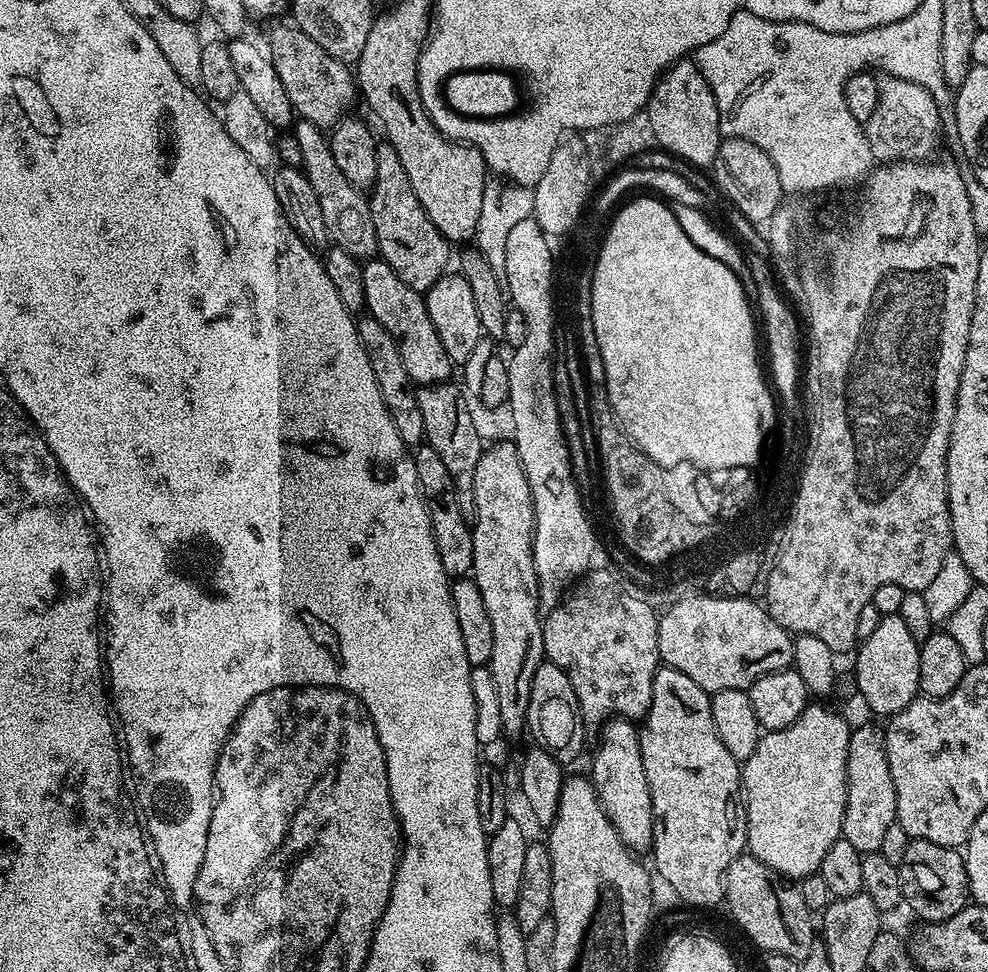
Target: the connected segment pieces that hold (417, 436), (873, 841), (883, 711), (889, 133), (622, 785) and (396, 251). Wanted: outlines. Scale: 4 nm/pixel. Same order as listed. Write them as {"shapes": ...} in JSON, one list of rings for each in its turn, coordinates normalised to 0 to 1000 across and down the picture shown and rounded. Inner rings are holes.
{"shapes":[[[[368,323],[360,329],[362,348],[366,352],[366,360],[370,360],[370,368],[374,372],[374,381],[379,381],[379,390],[383,392],[383,401],[387,405],[387,414],[391,414],[391,422],[399,434],[399,442],[403,442],[403,451],[414,459],[430,456],[427,438],[427,422],[423,422],[422,396],[418,395],[415,385],[411,385],[411,376],[407,372],[407,364],[403,364],[403,356],[399,348],[395,348],[395,340],[383,331],[383,327]]],[[[870,745],[861,750],[856,796],[856,833],[852,846],[852,862],[871,879],[889,877],[897,863],[897,854],[907,847],[907,814],[901,800],[901,784],[897,780],[896,750],[887,745]]],[[[910,632],[892,634],[885,652],[869,659],[865,675],[866,708],[881,731],[902,739],[928,719],[931,712],[931,663],[921,653],[921,647]]],[[[898,76],[890,79],[891,110],[874,129],[881,146],[883,164],[887,167],[935,167],[953,140],[951,114],[945,101],[931,86],[917,84]]],[[[620,739],[614,742],[606,753],[608,765],[599,782],[597,801],[603,809],[607,827],[635,872],[659,873],[662,842],[658,809],[654,805],[654,788],[650,788],[648,749],[635,739]]],[[[392,146],[382,147],[381,157],[383,179],[372,202],[379,241],[383,245],[381,258],[384,266],[391,269],[411,294],[428,302],[454,279],[455,248],[445,240],[443,233],[439,233],[439,228],[435,228],[431,216],[427,216],[427,208],[423,208],[423,200],[419,200],[419,191],[415,191],[415,183],[411,183],[407,166],[403,158],[399,158],[399,150]]]]}

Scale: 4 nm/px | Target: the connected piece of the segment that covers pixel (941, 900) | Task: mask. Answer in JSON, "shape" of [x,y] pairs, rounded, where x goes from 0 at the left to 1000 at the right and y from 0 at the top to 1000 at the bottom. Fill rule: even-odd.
{"shape":[[[920,863],[917,883],[910,889],[915,926],[935,949],[960,947],[978,933],[982,926],[980,900],[975,880],[969,873],[949,870],[945,866]]]}

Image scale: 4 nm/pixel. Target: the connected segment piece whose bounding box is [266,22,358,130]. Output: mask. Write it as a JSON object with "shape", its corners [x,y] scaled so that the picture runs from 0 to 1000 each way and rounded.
{"shape":[[[295,24],[283,25],[271,37],[269,52],[285,80],[285,90],[294,100],[299,118],[310,122],[325,134],[335,133],[357,114],[356,106],[362,103],[358,74],[347,62],[339,62],[321,43]]]}

